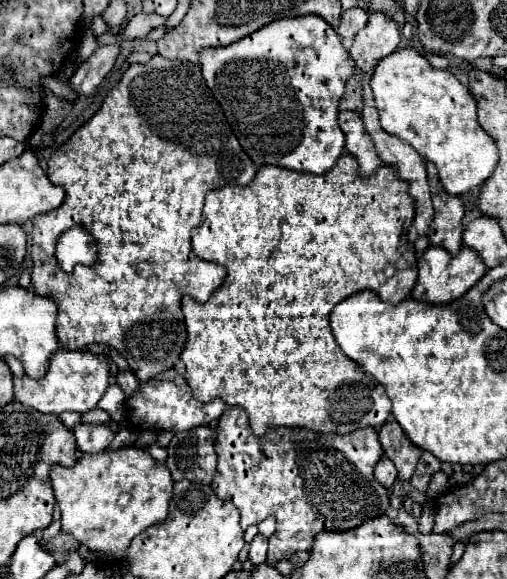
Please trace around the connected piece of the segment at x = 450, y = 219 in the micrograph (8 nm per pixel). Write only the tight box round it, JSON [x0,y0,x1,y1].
[426,162,464,254]

